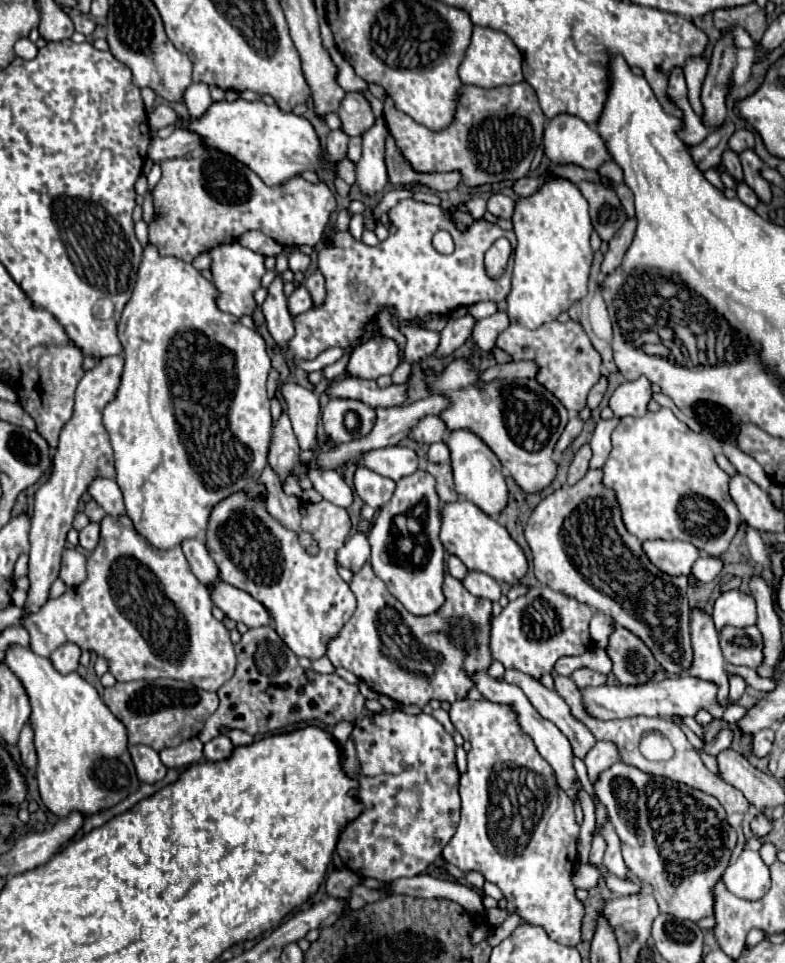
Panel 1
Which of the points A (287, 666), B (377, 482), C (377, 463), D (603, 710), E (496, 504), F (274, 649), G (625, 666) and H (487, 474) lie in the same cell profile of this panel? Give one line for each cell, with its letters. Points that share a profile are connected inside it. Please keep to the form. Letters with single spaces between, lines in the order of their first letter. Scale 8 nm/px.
A F
B
C
D
E H
G

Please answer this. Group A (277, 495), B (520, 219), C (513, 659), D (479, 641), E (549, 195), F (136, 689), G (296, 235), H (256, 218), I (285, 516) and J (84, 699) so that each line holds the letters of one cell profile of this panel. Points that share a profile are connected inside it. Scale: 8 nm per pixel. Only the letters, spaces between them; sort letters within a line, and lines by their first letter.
A I
B E
C
D
F
G H
J

